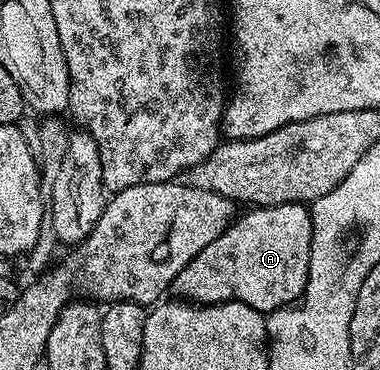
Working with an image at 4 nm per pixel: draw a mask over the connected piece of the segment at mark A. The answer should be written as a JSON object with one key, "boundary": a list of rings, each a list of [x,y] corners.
{"boundary":[[[306,204],[248,208],[177,275],[174,296],[197,305],[240,301],[258,313],[269,314],[293,303],[303,293],[312,239],[311,211]]]}

